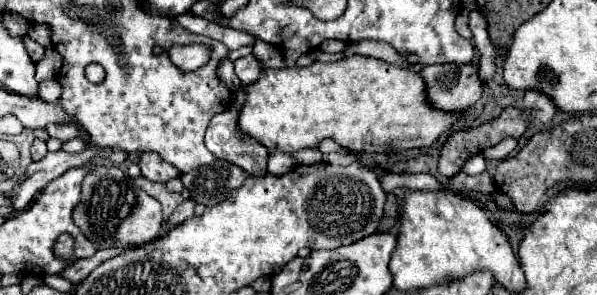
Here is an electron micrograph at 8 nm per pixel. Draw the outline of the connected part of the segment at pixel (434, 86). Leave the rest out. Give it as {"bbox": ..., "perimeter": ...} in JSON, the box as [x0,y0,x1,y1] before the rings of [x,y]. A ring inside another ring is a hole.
{"bbox":[420,65,482,113],"perimeter":[[[436,65],[420,71],[426,87],[426,99],[434,109],[446,113],[462,113],[482,95],[478,67],[468,65]]]}

